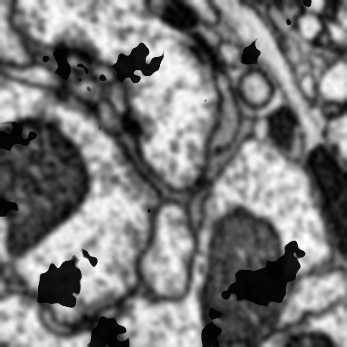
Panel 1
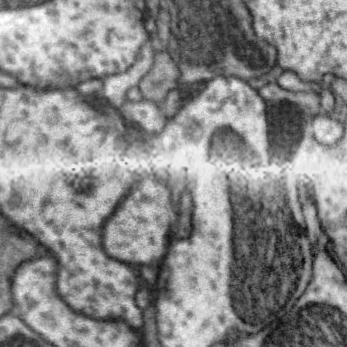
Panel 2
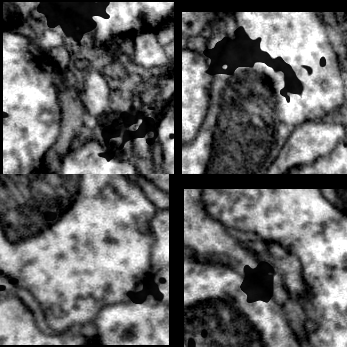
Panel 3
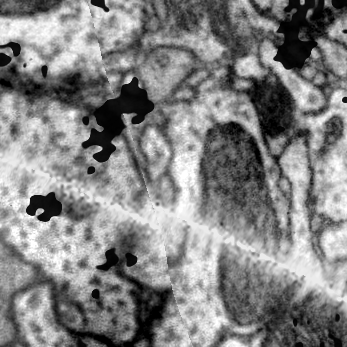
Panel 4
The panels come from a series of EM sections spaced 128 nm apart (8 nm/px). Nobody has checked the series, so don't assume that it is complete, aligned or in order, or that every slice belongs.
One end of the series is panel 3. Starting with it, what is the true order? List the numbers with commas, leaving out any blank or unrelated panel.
3, 1, 4, 2

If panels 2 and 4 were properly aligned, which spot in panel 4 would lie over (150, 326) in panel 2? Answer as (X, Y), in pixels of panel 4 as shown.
(155, 342)

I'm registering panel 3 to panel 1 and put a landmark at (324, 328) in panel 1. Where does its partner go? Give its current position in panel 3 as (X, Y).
(332, 166)

